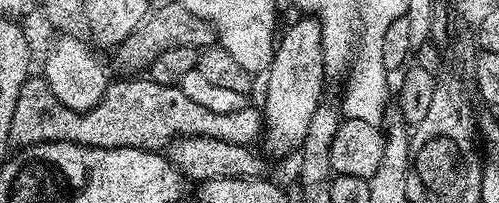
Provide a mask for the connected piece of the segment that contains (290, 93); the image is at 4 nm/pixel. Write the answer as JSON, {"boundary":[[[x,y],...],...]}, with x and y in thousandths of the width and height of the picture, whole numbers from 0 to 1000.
{"boundary":[[[601,84],[579,138],[561,158],[547,291],[539,305],[531,389],[531,527],[527,522],[529,759],[563,783],[569,764],[601,749],[611,719],[615,635],[631,537],[645,522],[643,443],[655,355],[647,281],[647,163],[633,94]]]}

